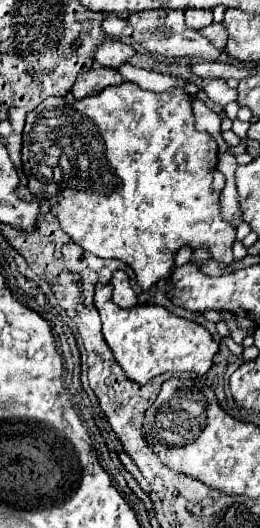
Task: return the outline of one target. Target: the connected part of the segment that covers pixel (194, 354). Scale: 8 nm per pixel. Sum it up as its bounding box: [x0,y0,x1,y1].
[95,285,219,385]

